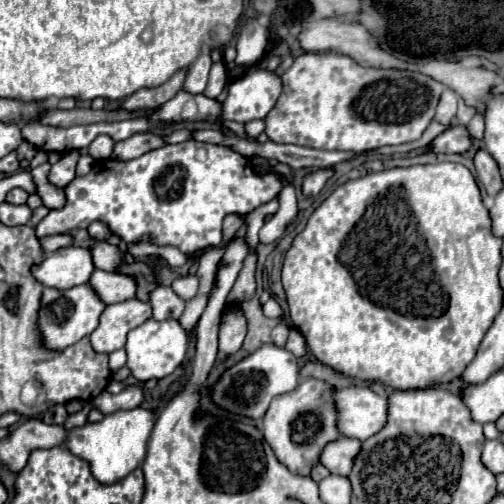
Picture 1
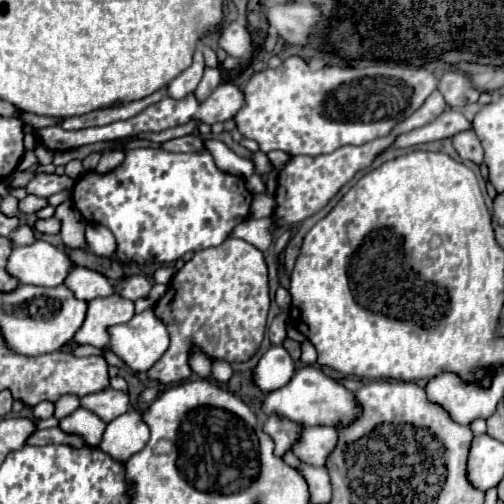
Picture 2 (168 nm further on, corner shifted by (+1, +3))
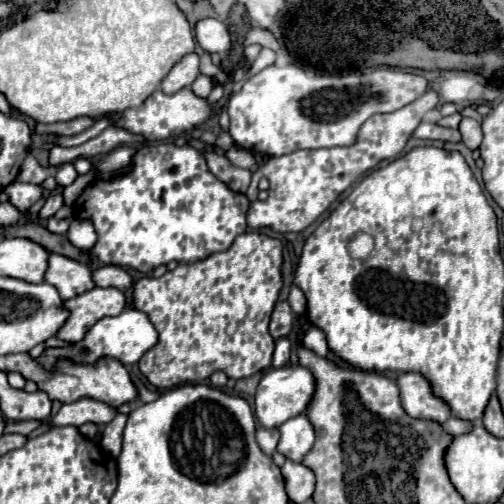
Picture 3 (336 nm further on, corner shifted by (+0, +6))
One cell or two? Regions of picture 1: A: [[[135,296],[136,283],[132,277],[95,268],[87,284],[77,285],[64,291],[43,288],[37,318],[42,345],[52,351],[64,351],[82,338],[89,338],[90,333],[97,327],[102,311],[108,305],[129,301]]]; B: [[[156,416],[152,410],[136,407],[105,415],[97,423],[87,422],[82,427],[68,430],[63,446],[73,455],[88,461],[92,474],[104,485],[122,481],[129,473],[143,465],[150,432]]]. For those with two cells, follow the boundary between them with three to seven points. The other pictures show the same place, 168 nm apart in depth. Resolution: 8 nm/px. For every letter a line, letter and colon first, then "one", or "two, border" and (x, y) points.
A: two, border (86, 284), (95, 295), (106, 306)
B: one

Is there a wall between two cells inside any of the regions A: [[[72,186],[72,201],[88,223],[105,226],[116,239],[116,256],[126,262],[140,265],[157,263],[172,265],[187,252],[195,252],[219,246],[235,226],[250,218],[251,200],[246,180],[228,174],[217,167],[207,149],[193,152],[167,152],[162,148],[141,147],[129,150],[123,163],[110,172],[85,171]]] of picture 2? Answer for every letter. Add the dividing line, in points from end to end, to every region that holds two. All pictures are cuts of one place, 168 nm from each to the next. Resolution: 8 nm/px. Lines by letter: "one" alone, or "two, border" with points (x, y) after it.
A: one

